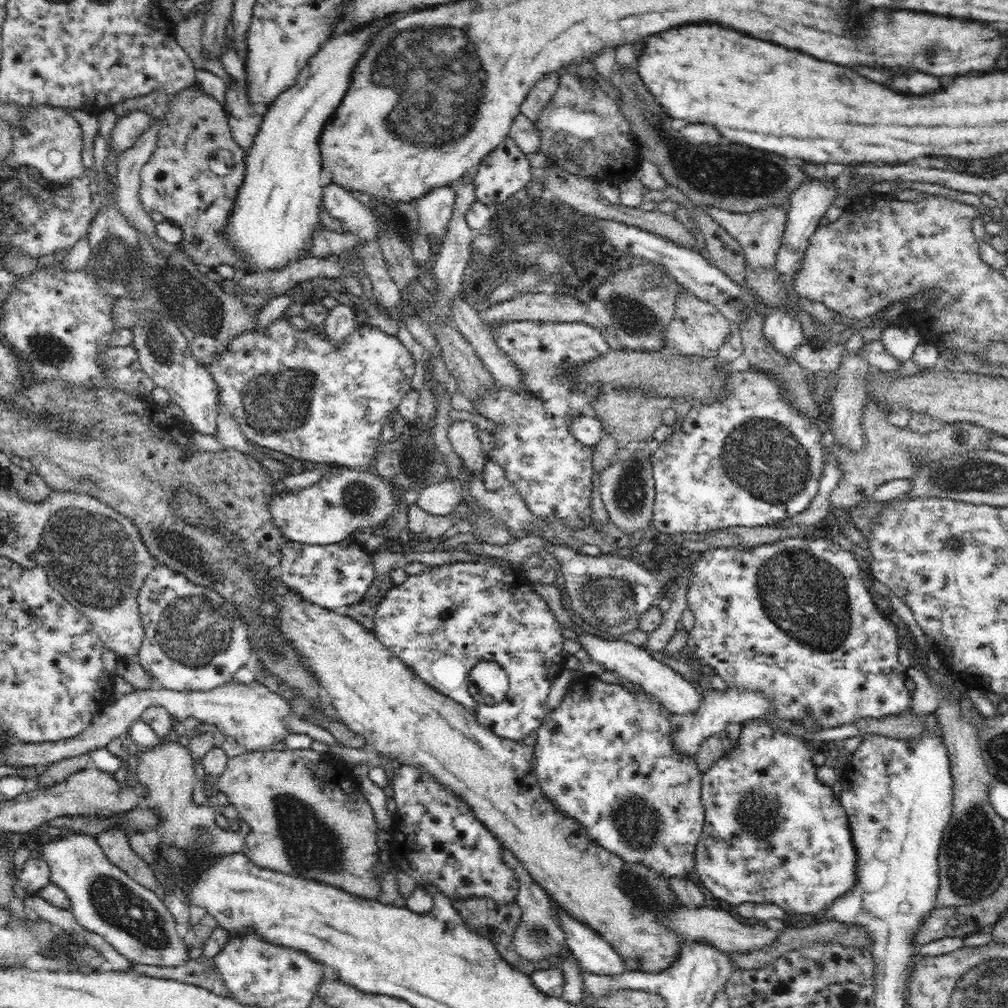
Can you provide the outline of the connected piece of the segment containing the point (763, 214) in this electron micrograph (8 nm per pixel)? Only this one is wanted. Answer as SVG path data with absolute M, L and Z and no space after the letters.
M772 204L764 210L756 210L756 212L750 212L750 214L746 214L746 212L728 212L728 210L720 210L720 208L702 208L702 206L696 206L696 210L706 212L718 226L722 226L740 244L742 252L746 252L750 268L764 270L764 268L774 268L776 266L778 250L782 246L786 224L788 224L788 212L790 212L788 206Z

